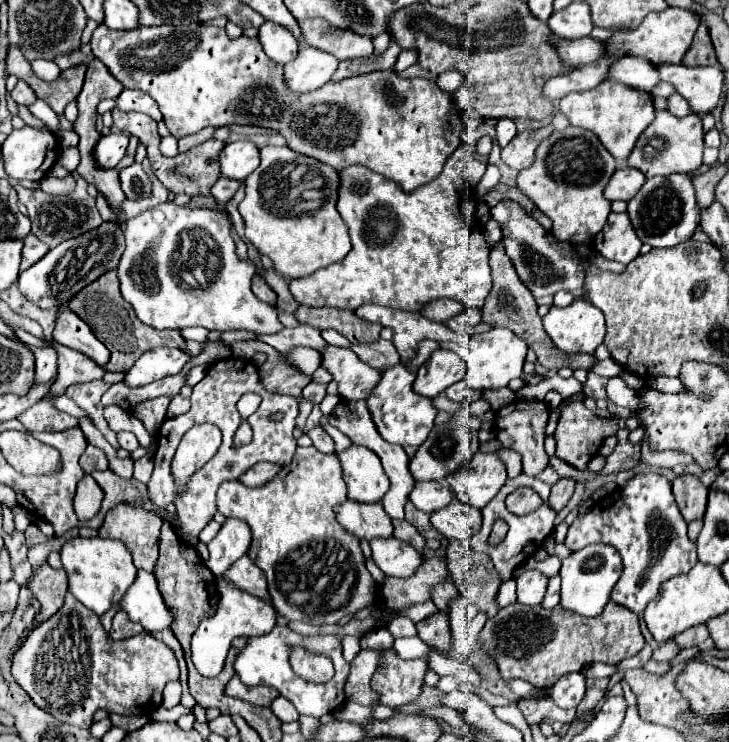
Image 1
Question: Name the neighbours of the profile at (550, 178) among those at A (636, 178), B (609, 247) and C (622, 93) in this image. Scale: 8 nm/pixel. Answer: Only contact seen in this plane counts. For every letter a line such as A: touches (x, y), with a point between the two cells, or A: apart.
A: touches (608, 183)
B: touches (601, 228)
C: touches (599, 141)

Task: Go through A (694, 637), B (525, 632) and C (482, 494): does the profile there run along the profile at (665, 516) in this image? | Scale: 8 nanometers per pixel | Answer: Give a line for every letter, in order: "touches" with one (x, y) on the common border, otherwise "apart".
A: apart
B: touches (624, 606)
C: apart

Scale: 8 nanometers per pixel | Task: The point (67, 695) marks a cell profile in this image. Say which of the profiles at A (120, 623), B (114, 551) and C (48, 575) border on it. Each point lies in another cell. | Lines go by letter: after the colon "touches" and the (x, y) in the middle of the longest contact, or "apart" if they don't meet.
A: touches (125, 638)
B: touches (83, 603)
C: touches (56, 611)

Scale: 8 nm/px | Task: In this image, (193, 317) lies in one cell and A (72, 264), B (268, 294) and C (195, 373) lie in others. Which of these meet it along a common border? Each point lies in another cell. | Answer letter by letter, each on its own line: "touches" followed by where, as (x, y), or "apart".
A: touches (124, 245)
B: touches (255, 295)
C: apart

